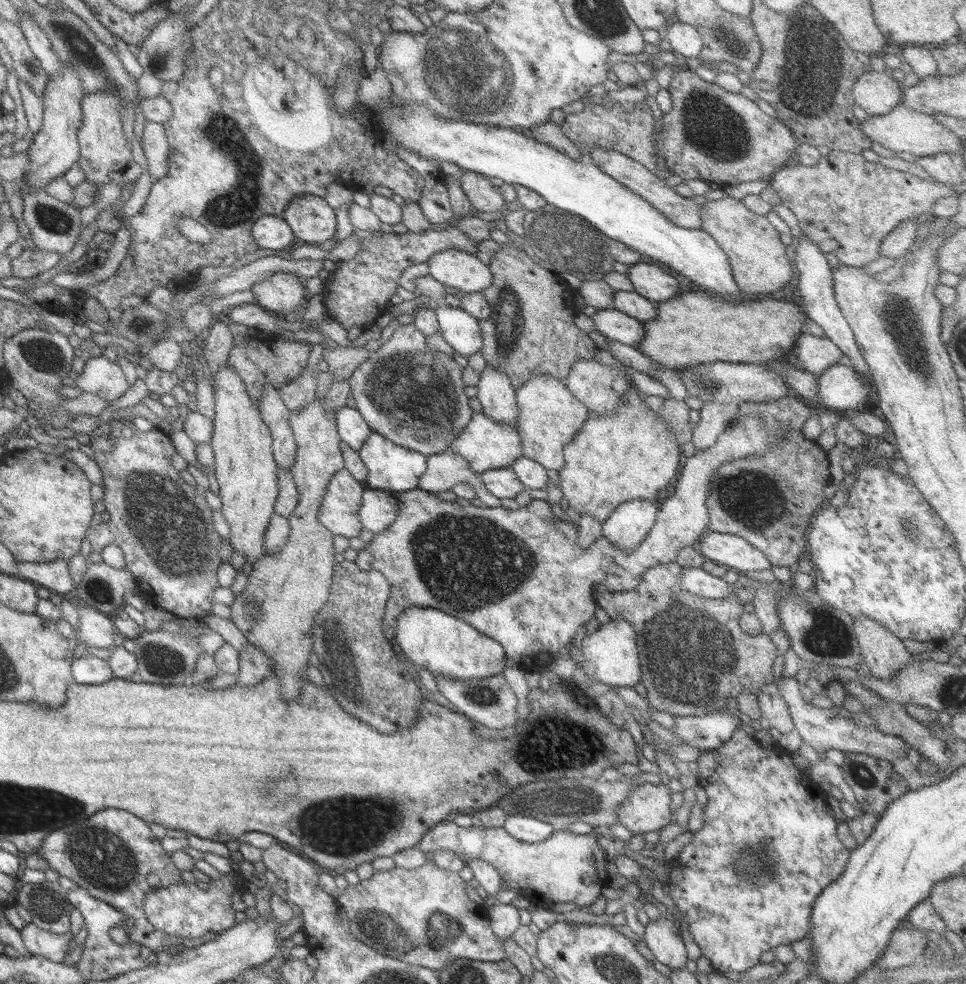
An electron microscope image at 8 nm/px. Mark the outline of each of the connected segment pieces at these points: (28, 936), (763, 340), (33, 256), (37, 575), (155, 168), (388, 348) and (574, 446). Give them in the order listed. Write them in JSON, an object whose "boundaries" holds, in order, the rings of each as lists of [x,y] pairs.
{"boundaries":[[[[33,922],[28,923],[21,930],[21,935],[29,954],[46,958],[54,963],[62,963],[68,957],[68,950],[70,950],[70,944],[74,938],[71,931],[48,932],[43,928],[38,928]]],[[[684,291],[670,300],[657,303],[657,316],[643,323],[644,337],[636,350],[648,356],[654,364],[676,370],[715,362],[764,365],[782,360],[787,353],[791,353],[794,343],[801,336],[802,328],[809,320],[810,317],[800,310],[798,303],[782,298],[763,297],[734,304],[706,291]]],[[[27,248],[11,260],[12,277],[25,280],[37,278],[40,273],[56,267],[60,259],[60,253]]],[[[58,559],[47,563],[17,562],[17,567],[18,578],[36,586],[45,586],[59,595],[72,592],[76,586],[70,577],[67,560]]],[[[146,122],[141,141],[148,174],[155,181],[160,180],[167,174],[169,163],[165,128],[160,123]]],[[[413,323],[400,325],[394,330],[390,340],[383,344],[378,350],[370,352],[369,359],[363,362],[354,372],[352,376],[349,376],[349,388],[351,390],[352,398],[356,401],[356,410],[364,417],[364,420],[368,423],[368,426],[374,432],[379,432],[382,436],[385,436],[389,441],[394,444],[412,449],[413,451],[420,452],[425,457],[429,457],[433,454],[438,454],[444,450],[448,450],[449,444],[456,438],[463,428],[470,422],[471,416],[474,414],[474,410],[468,405],[468,397],[464,393],[464,381],[462,380],[461,366],[450,356],[438,353],[438,351],[428,347],[427,337],[418,331]]],[[[629,388],[615,412],[604,416],[589,415],[584,426],[564,447],[564,466],[559,470],[560,489],[565,507],[574,508],[578,514],[589,514],[598,522],[604,522],[619,504],[626,500],[651,500],[659,502],[657,494],[663,490],[680,470],[683,452],[667,429],[661,414],[654,415],[643,401],[645,396]]]]}

